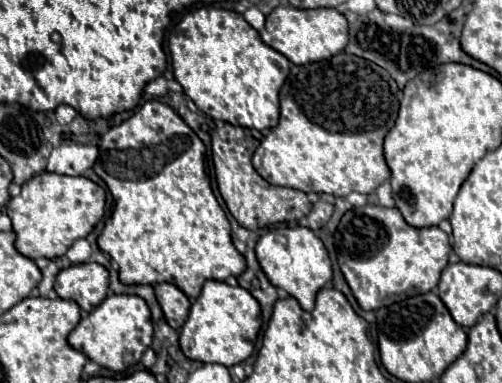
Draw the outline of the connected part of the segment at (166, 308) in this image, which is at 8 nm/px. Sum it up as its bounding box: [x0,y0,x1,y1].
[155,283,189,331]

